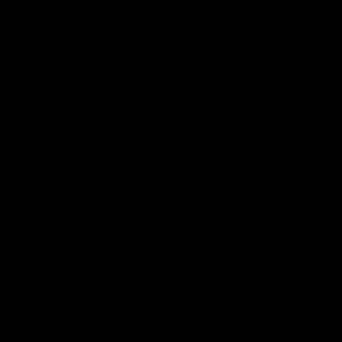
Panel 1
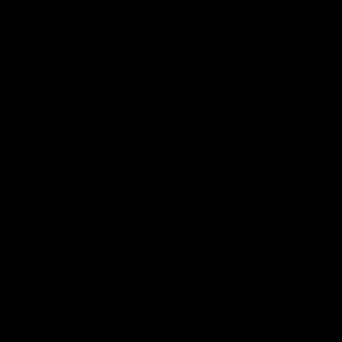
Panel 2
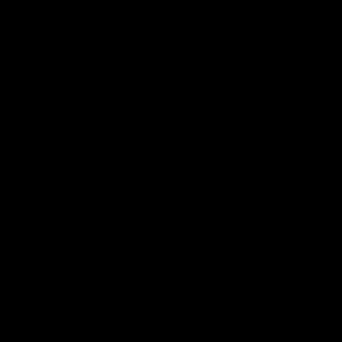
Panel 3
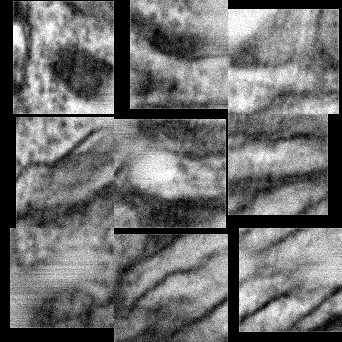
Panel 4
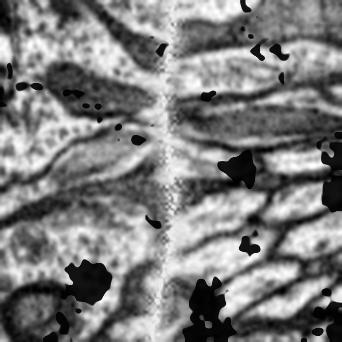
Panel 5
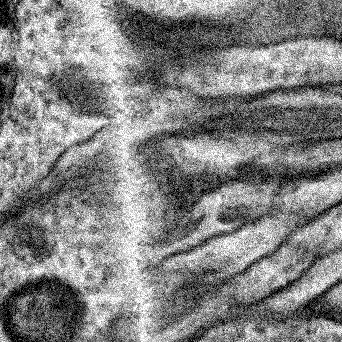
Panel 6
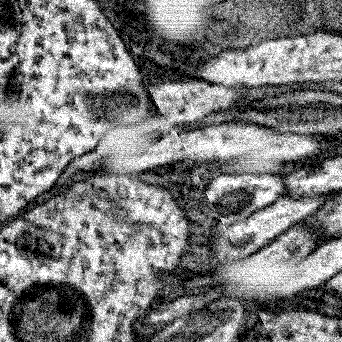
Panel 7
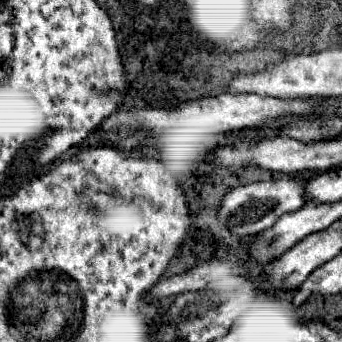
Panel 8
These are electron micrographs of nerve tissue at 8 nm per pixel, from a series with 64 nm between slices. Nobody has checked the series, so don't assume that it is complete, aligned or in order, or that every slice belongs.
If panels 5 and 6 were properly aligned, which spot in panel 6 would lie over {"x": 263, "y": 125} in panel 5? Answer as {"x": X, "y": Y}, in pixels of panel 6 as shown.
{"x": 262, "y": 125}

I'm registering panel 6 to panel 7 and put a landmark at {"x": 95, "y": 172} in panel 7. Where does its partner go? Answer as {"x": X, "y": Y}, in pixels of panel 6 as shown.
{"x": 88, "y": 167}

